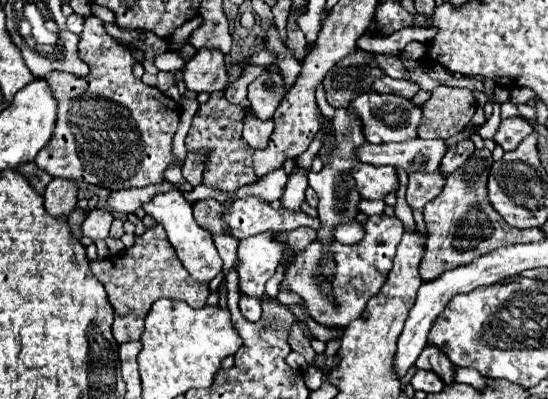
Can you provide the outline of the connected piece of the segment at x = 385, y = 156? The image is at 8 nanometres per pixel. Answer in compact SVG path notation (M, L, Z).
M411 139L403 143L387 143L387 145L363 145L363 149L355 149L355 157L359 157L361 163L371 163L371 165L391 165L391 167L401 167L407 173L415 171L425 171L433 173L443 155L447 151L445 141L433 139Z

